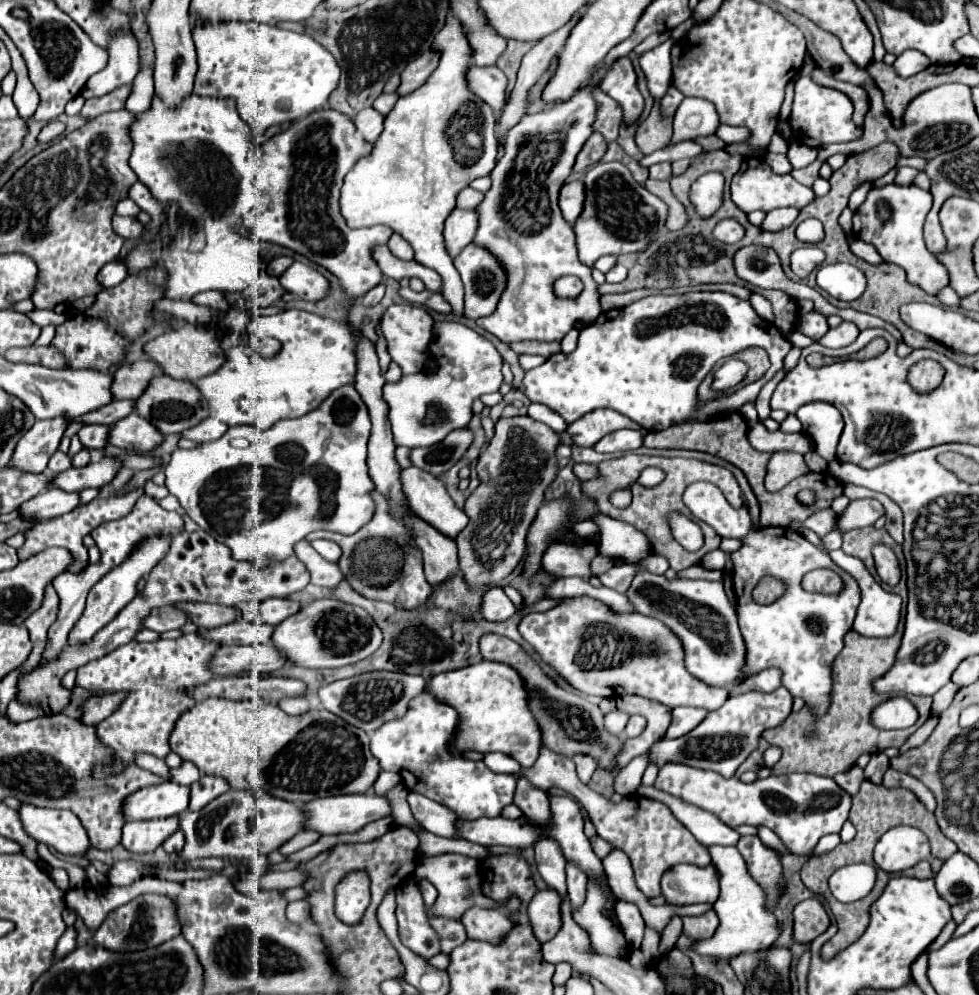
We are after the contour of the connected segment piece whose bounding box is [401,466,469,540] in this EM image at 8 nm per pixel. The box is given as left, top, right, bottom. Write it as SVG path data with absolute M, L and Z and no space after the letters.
M415 466L405 468L401 472L401 480L403 494L411 502L413 512L441 534L455 540L457 534L467 526L469 518L455 506L445 490L445 484L437 476Z

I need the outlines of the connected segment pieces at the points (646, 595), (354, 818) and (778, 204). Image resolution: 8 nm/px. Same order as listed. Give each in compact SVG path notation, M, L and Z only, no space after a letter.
M637 570L627 596L635 612L659 618L681 638L685 644L685 666L694 677L727 690L745 682L745 640L737 626L737 612L723 590L723 582L667 580L649 570Z
M349 794L349 796L331 796L325 800L313 800L309 804L305 804L305 810L309 812L309 820L307 820L307 830L315 830L315 832L359 832L365 824L381 820L391 816L391 804L385 796L379 794Z
M747 158L743 160L743 168L733 176L731 180L731 200L735 202L737 208L741 208L745 214L753 212L753 210L763 210L763 212L771 212L775 208L785 208L785 206L795 206L795 208L803 208L805 204L809 204L815 198L813 190L799 184L793 176L789 174L775 174L771 170L771 166L765 162L765 158Z

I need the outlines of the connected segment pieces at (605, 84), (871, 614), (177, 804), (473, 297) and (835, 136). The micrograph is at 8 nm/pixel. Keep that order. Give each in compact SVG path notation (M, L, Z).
M621 58L617 60L617 64L611 66L611 70L601 82L601 90L621 104L627 126L639 120L645 108L645 102L637 88L637 74L629 58Z
M833 550L829 552L831 560L843 568L847 574L851 574L859 588L861 588L861 604L857 608L857 616L855 616L855 622L853 622L853 630L859 632L861 636L873 636L873 638L885 638L885 636L893 636L893 632L897 630L897 622L899 622L899 610L901 610L901 598L899 596L893 596L891 592L885 592L881 588L881 584L877 584L877 580L869 574L869 570L865 568L865 564L855 558L855 556L849 556L845 554L843 550Z
M173 780L137 790L125 802L125 816L129 820L153 820L179 816L189 806L189 786L181 786Z
M469 244L457 258L455 258L455 268L461 274L463 286L465 286L465 316L467 318L483 318L495 312L501 294L507 288L507 272L501 266L501 262L483 246L477 244Z
M809 76L799 78L795 82L795 100L793 100L789 124L801 144L811 146L811 148L819 148L823 144L857 140L863 134L863 130L853 124L851 116L853 116L853 104L843 92L819 86Z

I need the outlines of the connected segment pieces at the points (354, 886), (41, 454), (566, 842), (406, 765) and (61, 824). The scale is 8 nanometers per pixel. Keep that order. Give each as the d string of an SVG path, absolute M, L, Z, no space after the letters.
M351 872L337 884L335 912L345 924L357 924L371 902L369 878L365 872Z
M67 416L35 422L33 428L19 440L9 464L17 464L17 468L29 468L29 472L45 472L47 462L59 448L69 422L71 420Z
M551 796L553 808L553 826L551 834L561 844L563 856L567 860L577 860L581 870L587 872L603 872L601 860L595 856L587 836L583 834L583 816L579 806L569 796Z
M427 690L413 698L409 712L401 720L383 724L371 736L371 752L379 760L383 770L397 772L403 778L403 786L409 792L423 794L429 800L441 802L453 808L461 820L497 818L501 810L513 802L517 778L511 774L495 774L483 762L465 760L463 752L451 746L457 734L459 714L453 706L439 702Z
M21 804L17 812L23 830L37 842L45 842L61 854L85 854L89 848L87 832L73 812L33 804Z

